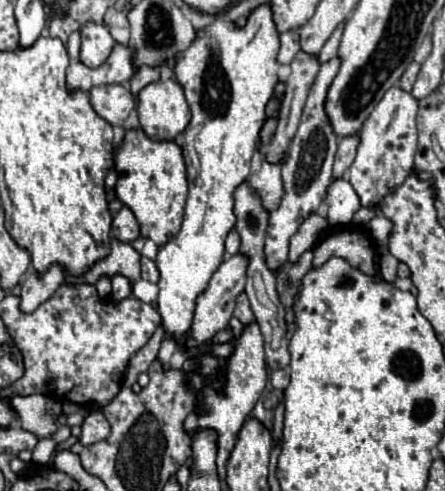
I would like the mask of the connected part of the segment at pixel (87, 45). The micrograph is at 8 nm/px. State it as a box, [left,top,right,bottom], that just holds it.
[80,22,114,68]

